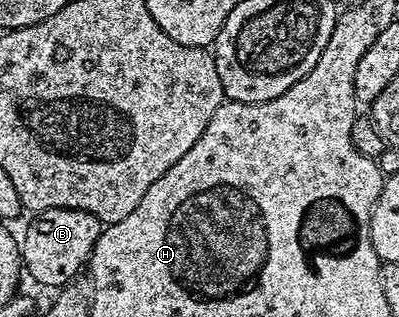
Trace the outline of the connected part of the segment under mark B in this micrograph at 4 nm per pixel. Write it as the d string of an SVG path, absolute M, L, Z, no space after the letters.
M50 209L36 213L30 218L27 230L21 233L21 256L26 276L31 276L39 285L48 285L51 291L67 287L79 272L84 272L90 262L91 252L97 239L103 233L104 222L99 221L89 211L76 209Z

